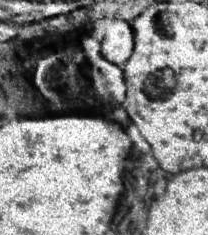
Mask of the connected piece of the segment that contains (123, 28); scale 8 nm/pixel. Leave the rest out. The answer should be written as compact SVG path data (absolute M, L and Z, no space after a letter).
M109 19L105 21L105 33L101 39L101 55L121 65L125 63L133 53L133 31L131 25L123 19Z

